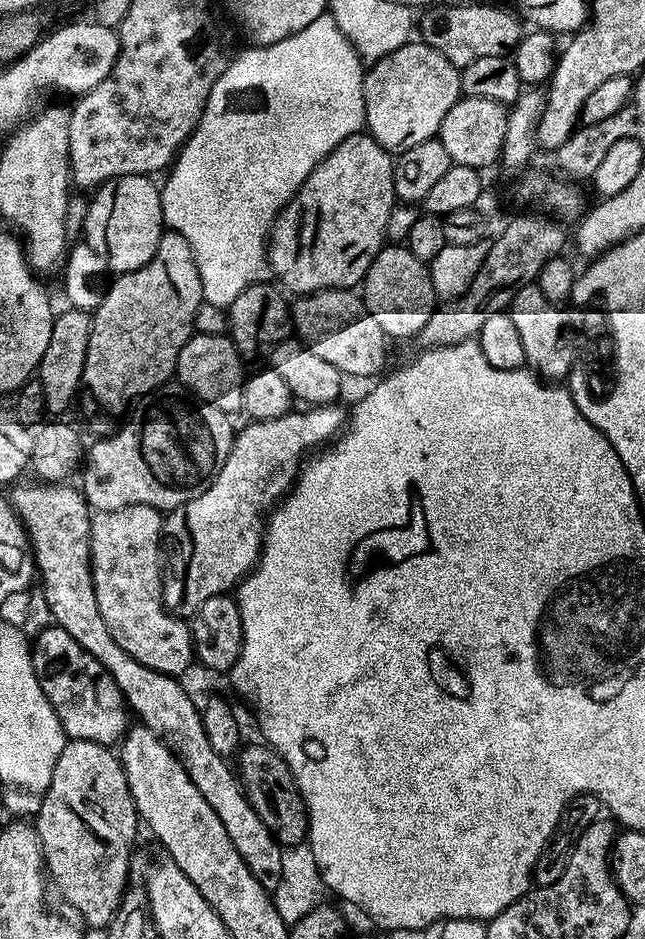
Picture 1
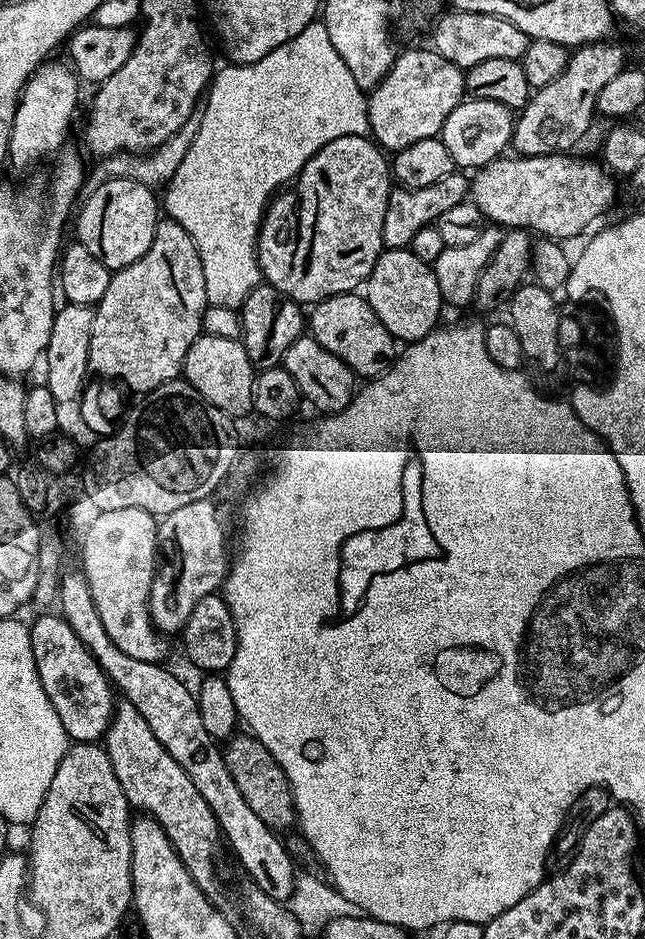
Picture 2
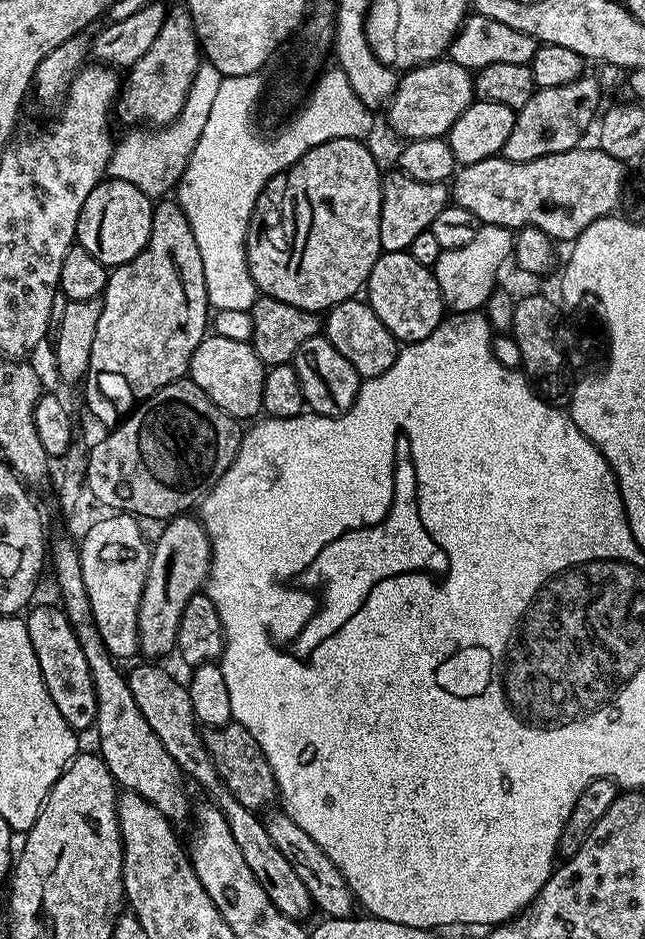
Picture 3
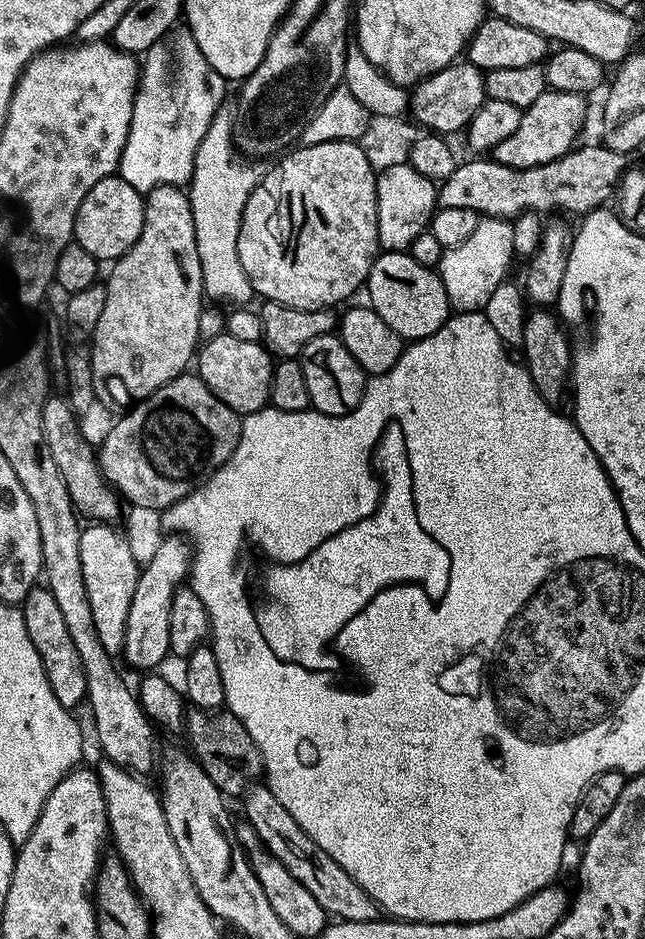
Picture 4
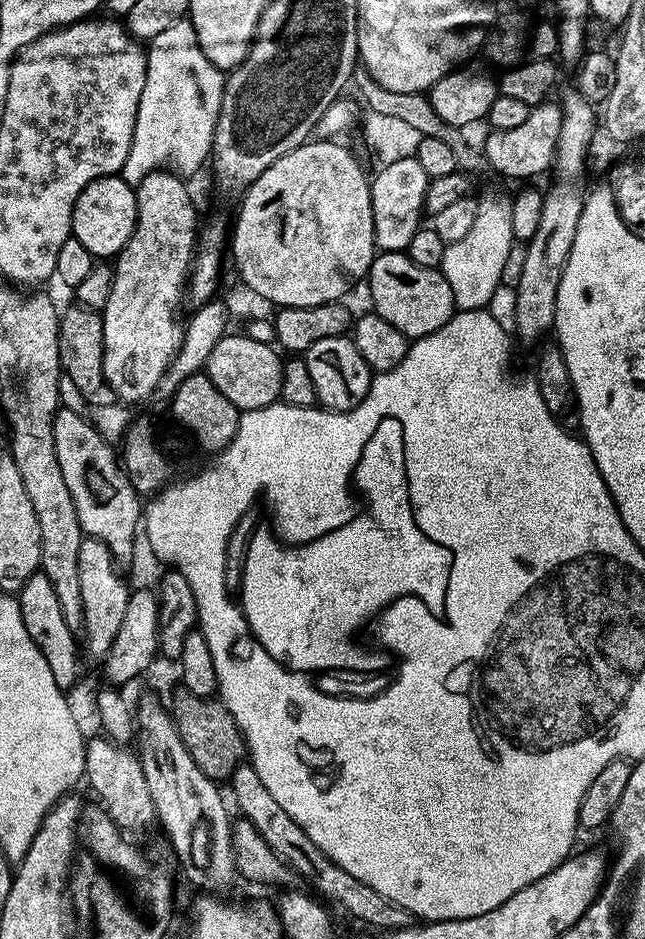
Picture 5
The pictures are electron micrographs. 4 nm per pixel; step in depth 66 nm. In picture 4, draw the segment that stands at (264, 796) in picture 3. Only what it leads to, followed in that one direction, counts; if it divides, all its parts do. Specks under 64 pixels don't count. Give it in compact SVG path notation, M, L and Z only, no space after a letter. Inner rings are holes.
M192 708L185 715L183 731L188 732L187 747L196 763L202 766L206 778L210 778L210 782L214 782L214 786L218 786L225 797L243 797L261 779L264 760L260 757L258 746L254 738L250 738L246 726L242 726L242 722L232 712L205 712L203 708Z

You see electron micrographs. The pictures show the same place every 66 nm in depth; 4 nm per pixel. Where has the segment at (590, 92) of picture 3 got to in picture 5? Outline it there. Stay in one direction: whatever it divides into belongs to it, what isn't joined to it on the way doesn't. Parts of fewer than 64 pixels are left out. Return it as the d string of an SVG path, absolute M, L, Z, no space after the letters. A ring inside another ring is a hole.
M552 103L535 105L529 111L526 122L521 122L515 130L492 130L487 133L489 136L482 141L482 149L493 173L509 176L512 180L528 180L553 167L558 134L562 134L564 110L559 103Z

